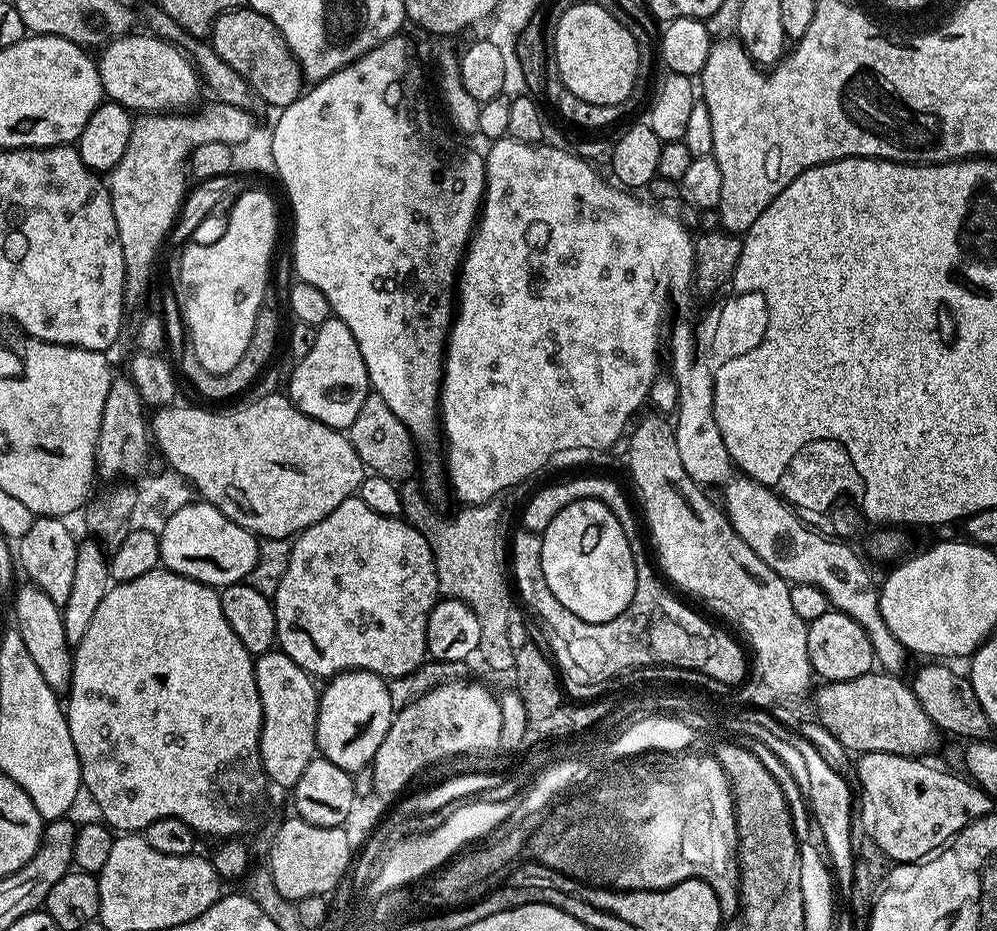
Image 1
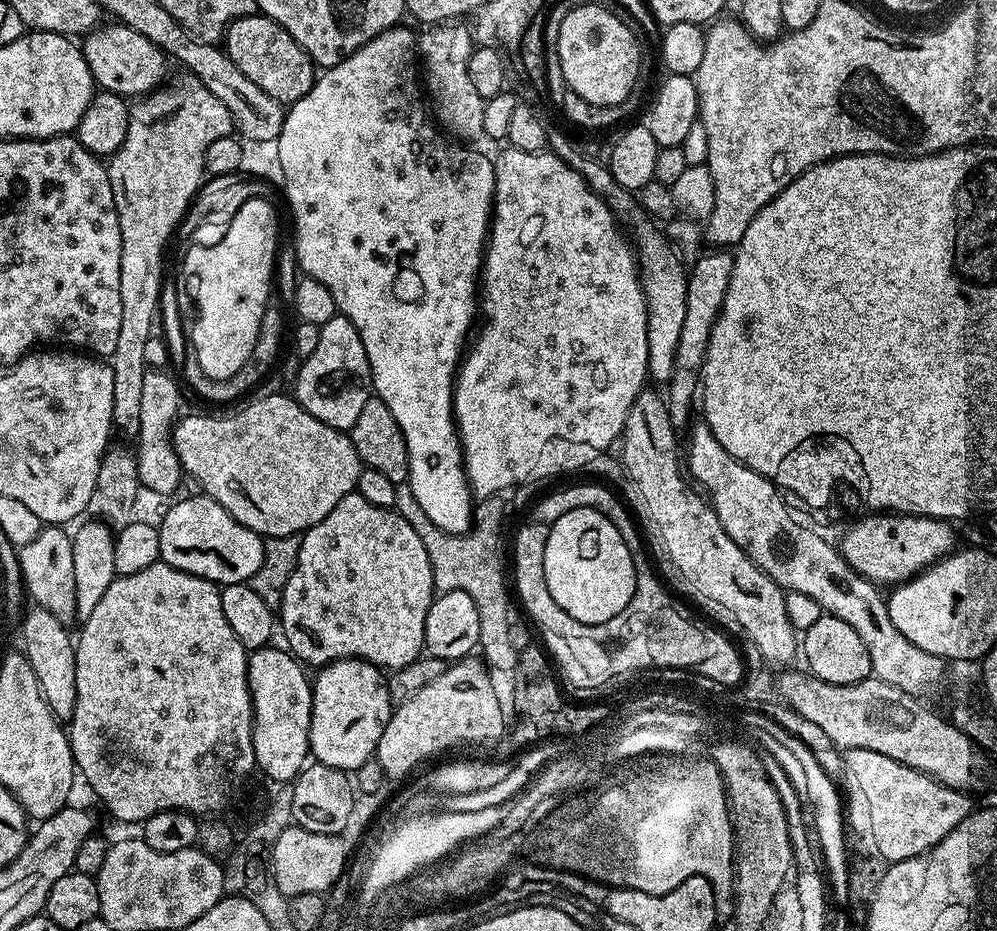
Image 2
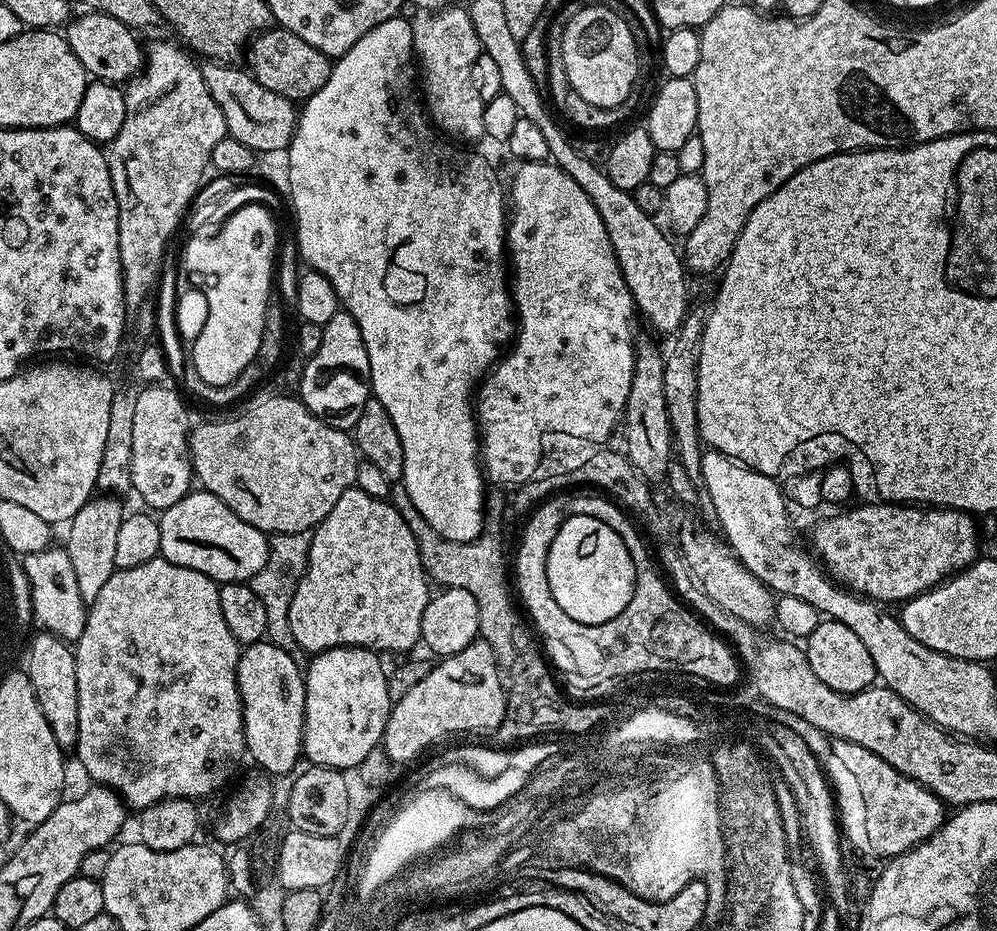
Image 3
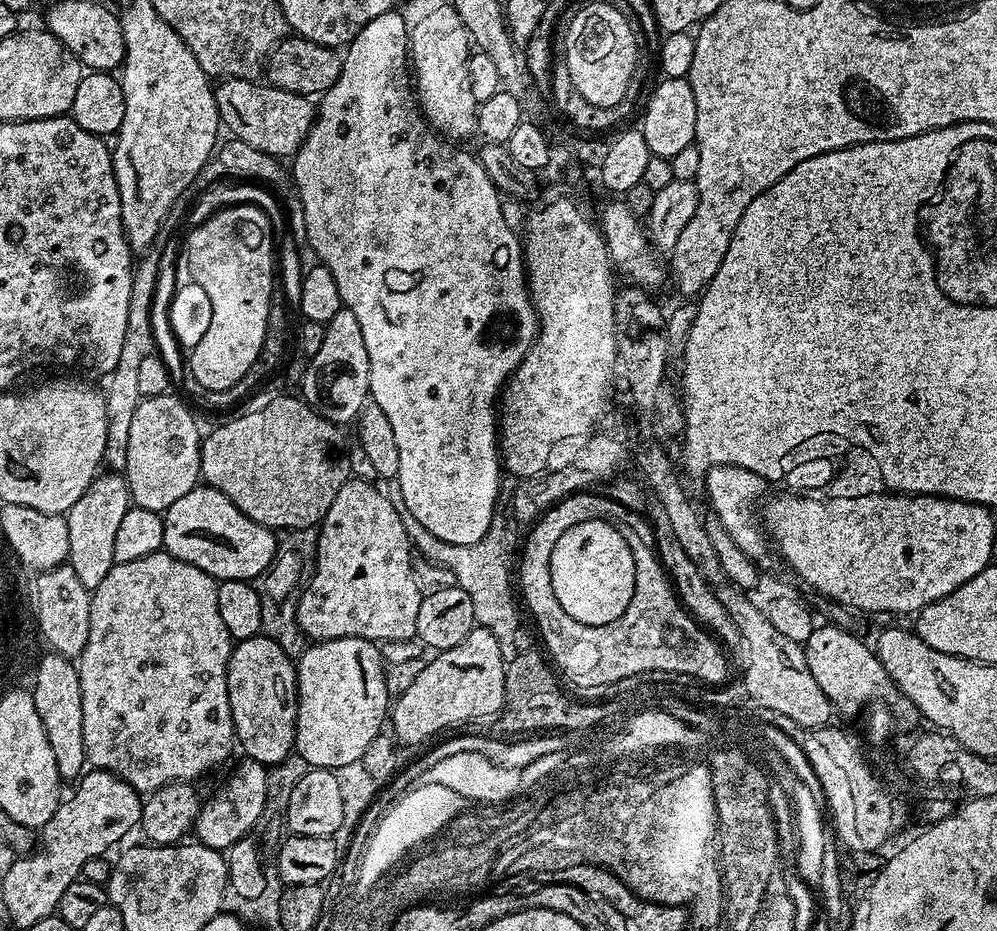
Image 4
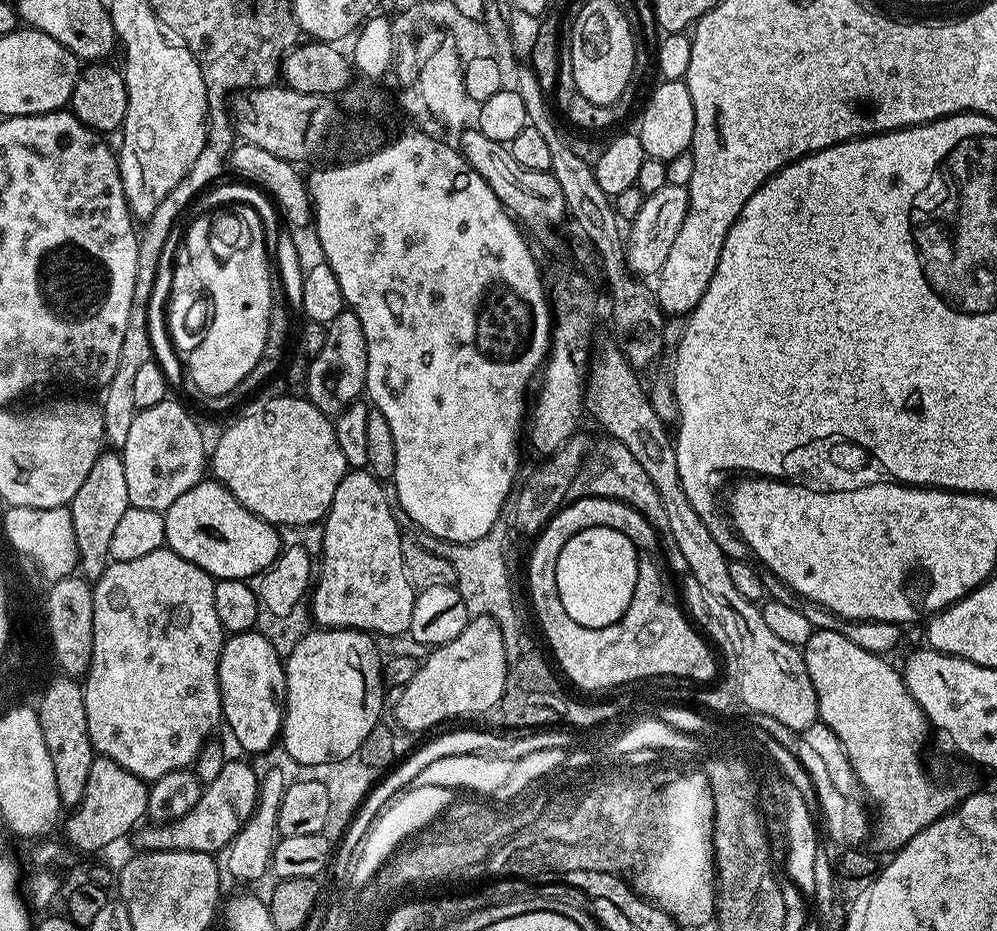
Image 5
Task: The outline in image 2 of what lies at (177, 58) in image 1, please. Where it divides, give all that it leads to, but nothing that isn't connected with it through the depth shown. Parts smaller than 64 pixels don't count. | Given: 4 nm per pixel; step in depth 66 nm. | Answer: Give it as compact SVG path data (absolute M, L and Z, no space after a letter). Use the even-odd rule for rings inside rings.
M119 22L108 23L112 24L93 28L82 40L82 51L92 71L93 81L103 91L116 92L125 98L139 98L155 92L166 80L164 75L168 72L169 61L165 53L154 46L150 38L142 38L138 30L130 30Z

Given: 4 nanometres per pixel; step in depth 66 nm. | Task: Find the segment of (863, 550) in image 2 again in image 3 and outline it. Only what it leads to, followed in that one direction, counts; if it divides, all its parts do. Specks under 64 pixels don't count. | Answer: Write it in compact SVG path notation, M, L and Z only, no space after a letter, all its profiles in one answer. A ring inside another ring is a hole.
M925 506L921 512L865 508L825 524L810 544L837 584L877 602L903 602L971 567L980 554L974 520L971 513L956 508Z

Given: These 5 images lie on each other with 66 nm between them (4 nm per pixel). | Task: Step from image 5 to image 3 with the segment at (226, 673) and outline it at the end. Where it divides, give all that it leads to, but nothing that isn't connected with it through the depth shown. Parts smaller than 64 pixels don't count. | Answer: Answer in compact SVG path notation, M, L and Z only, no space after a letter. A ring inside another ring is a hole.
M269 642L247 645L238 658L236 677L244 719L244 746L250 760L256 763L253 765L276 778L288 774L296 761L301 759L304 747L304 672L296 662L298 660L295 655Z

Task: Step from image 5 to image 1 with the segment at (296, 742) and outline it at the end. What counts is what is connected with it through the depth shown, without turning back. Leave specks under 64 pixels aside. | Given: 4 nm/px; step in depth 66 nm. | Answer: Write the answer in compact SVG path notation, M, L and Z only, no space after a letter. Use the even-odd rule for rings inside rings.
M355 670L342 672L339 676L331 677L325 683L328 685L319 693L316 710L316 746L321 757L351 774L371 765L378 746L386 738L393 720L394 711L388 693L388 683L389 681L385 677L373 672L357 672Z

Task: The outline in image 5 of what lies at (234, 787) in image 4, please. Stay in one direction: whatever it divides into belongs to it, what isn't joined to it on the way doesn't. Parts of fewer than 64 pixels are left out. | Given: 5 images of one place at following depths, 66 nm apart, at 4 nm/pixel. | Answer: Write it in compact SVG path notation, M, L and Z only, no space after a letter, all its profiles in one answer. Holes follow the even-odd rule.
M225 759L222 774L214 782L203 785L198 802L182 818L169 824L148 826L140 836L141 849L150 852L190 850L220 854L228 848L235 836L248 823L260 800L260 784L253 765L247 760Z

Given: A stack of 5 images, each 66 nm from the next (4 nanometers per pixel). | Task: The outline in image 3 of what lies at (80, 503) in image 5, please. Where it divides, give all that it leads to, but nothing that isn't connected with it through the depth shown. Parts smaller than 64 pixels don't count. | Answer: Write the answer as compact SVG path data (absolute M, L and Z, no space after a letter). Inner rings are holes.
M112 494L93 495L67 525L66 547L70 554L70 563L74 565L74 579L78 581L78 590L89 606L94 598L98 598L102 586L106 586L106 582L110 582L110 578L116 573L114 549L118 539L118 526L122 526L126 515L126 508L116 500L119 499Z

